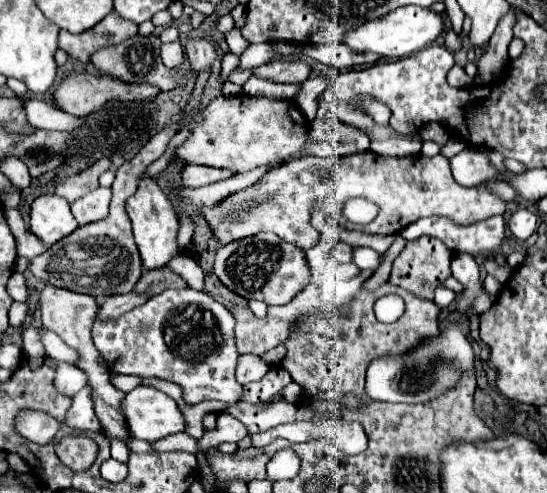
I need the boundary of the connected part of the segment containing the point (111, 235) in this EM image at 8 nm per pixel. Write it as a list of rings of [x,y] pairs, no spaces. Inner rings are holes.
[[[182,111],[168,129],[162,129],[152,141],[148,141],[134,159],[126,161],[118,171],[116,179],[112,183],[112,203],[110,203],[110,213],[102,221],[94,221],[90,225],[82,225],[76,231],[72,231],[68,237],[62,237],[56,241],[56,245],[48,247],[42,255],[34,257],[30,261],[30,271],[34,277],[54,285],[54,287],[64,287],[76,293],[86,293],[102,301],[108,295],[118,295],[118,293],[130,293],[136,281],[142,275],[142,261],[138,247],[134,243],[132,235],[132,223],[128,213],[124,211],[124,199],[136,189],[136,179],[148,169],[152,161],[156,161],[168,147],[170,139],[176,135],[182,117],[186,111]]]

